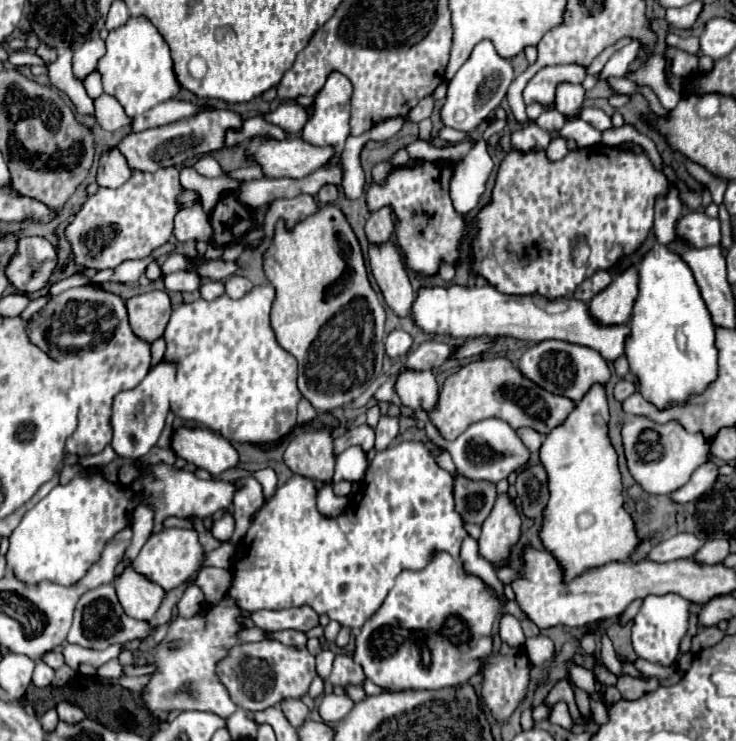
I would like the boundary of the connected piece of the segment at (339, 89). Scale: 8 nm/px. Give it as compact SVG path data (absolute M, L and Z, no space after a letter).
M329 75L325 87L315 95L313 115L303 129L303 139L307 139L307 143L329 145L339 157L349 135L347 103L351 103L351 93L351 83L345 75Z

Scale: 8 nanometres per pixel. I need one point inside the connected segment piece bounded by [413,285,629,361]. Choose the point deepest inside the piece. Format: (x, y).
(452, 310)

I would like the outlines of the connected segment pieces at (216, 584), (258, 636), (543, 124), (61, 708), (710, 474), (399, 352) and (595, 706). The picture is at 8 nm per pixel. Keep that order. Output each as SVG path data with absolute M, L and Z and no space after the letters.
M203 567L201 573L197 575L195 585L201 587L205 593L205 599L209 603L219 603L223 595L229 591L233 581L233 575L229 569L217 569L217 567Z
M247 627L247 629L241 631L239 639L243 639L245 643L247 641L261 641L261 639L267 639L267 633L263 629L259 629L259 627Z
M556 109L543 111L539 120L535 120L535 123L544 130L552 133L560 130L566 123L565 117L561 115Z
M59 703L59 705L57 705L57 711L59 711L61 721L65 721L65 723L69 723L69 725L75 725L75 723L79 723L79 721L85 719L83 711L81 711L79 707L71 705L71 703Z
M707 461L703 467L699 467L691 479L679 489L679 491L673 491L671 493L671 501L675 503L689 503L689 501L695 501L699 499L705 491L711 489L711 485L715 483L717 479L717 465L713 461Z
M393 331L387 339L385 339L385 351L391 359L399 359L399 357L405 357L409 353L413 345L413 337L405 331Z
M589 697L589 701L591 701L591 713L593 713L593 721L595 721L597 725L605 723L605 721L607 721L607 707L605 707L603 703L599 703L599 701L595 701L593 697Z

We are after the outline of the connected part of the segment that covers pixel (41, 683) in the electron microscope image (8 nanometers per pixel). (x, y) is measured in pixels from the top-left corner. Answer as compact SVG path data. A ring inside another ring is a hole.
M37 663L35 671L33 671L33 685L35 687L47 687L53 681L55 671L51 667L47 667L47 663Z

